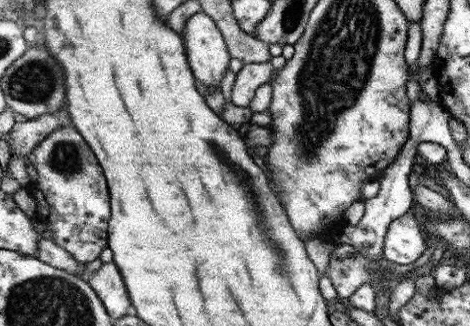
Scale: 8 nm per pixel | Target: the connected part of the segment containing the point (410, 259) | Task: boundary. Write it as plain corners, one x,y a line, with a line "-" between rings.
405,213
391,222
384,239
383,257
395,264
414,267
426,257
426,240
416,214

